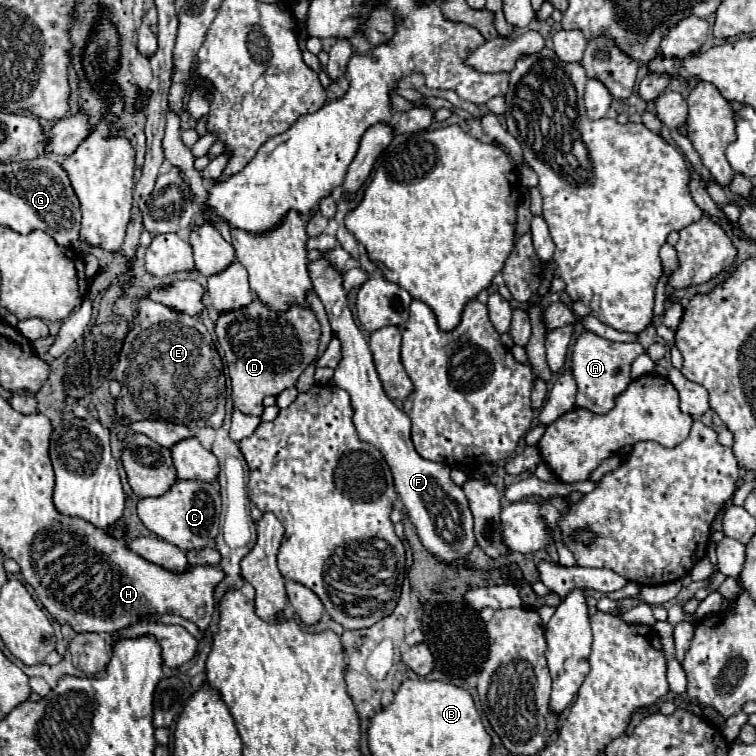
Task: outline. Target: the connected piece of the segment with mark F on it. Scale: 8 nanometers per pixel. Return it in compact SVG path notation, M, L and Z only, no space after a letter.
M325 255L315 261L309 261L307 271L313 283L313 291L319 295L321 303L325 305L333 335L341 341L341 361L335 369L333 379L337 387L345 389L351 395L353 423L357 427L361 441L375 445L383 453L393 473L397 495L403 501L405 511L411 523L415 525L421 543L435 557L439 557L439 561L455 561L457 557L467 557L475 545L475 535L473 535L473 517L463 489L451 481L449 477L451 469L445 463L427 461L415 451L411 443L411 419L401 409L397 409L397 405L385 395L381 387L381 381L373 365L371 349L363 333L355 325L349 307L349 297L343 287L341 271L337 271Z

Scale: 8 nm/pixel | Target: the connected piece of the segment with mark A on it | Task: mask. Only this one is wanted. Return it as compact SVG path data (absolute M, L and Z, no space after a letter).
M585 331L573 347L573 377L577 381L577 407L587 409L595 415L605 415L615 407L617 397L627 389L623 387L623 375L629 375L629 369L637 355L645 353L639 343L615 343L607 341L591 331Z

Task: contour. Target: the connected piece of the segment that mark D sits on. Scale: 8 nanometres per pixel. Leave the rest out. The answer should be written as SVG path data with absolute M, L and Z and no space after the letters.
M253 299L247 307L219 313L215 333L225 351L233 407L247 415L261 415L263 397L277 397L281 391L295 387L299 375L317 359L321 325L309 307L291 303L287 311L273 311L261 299Z

